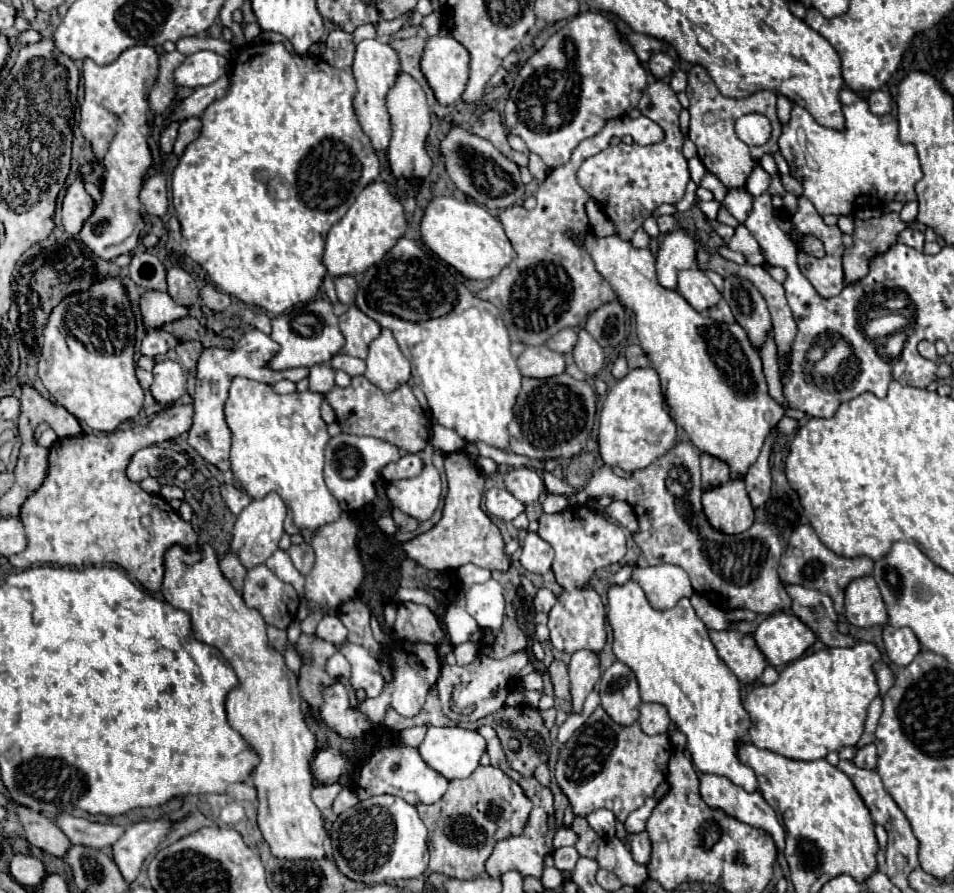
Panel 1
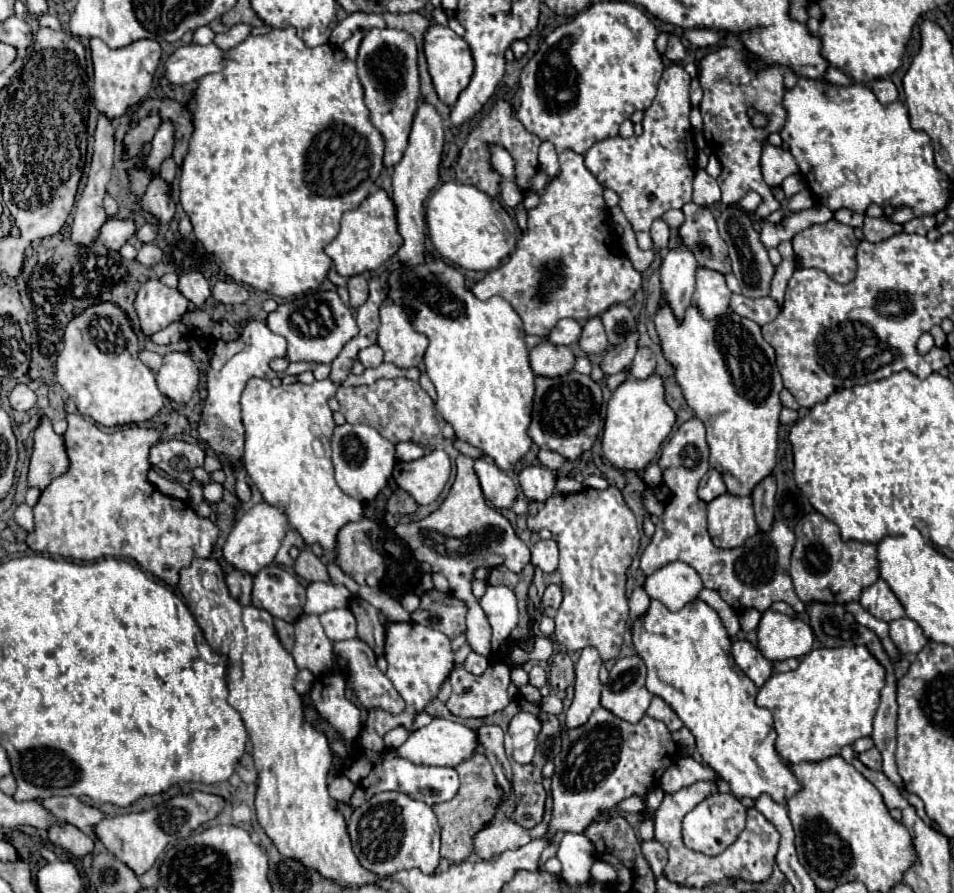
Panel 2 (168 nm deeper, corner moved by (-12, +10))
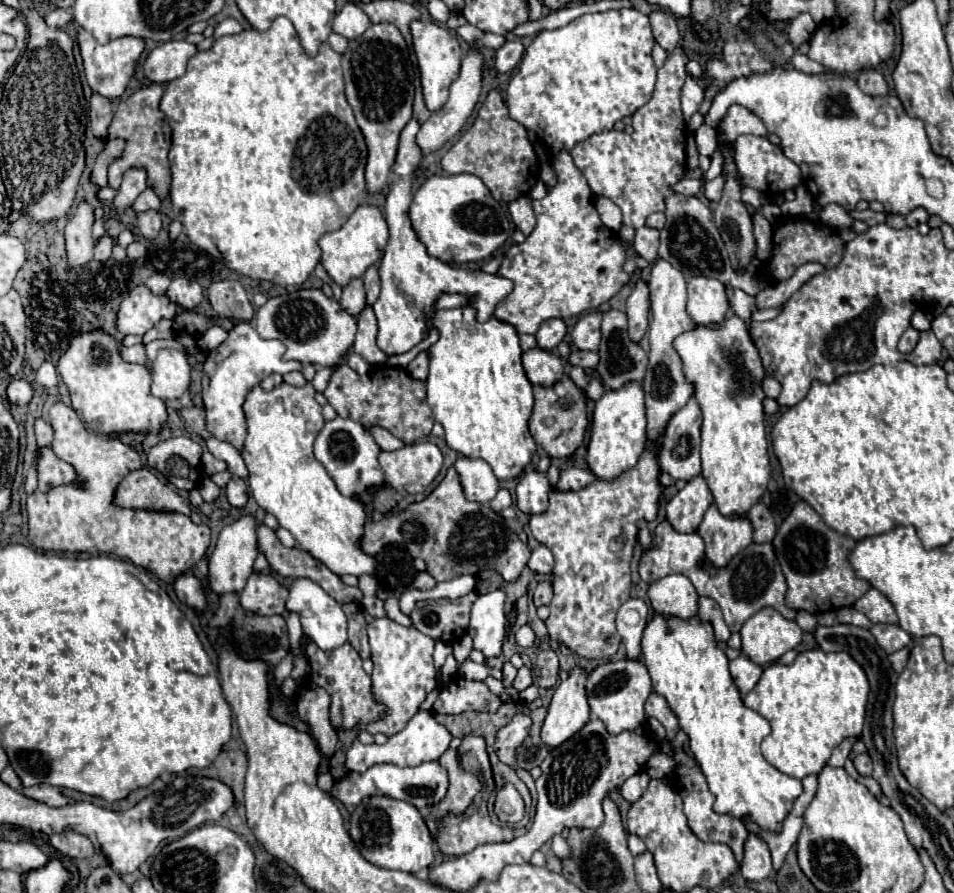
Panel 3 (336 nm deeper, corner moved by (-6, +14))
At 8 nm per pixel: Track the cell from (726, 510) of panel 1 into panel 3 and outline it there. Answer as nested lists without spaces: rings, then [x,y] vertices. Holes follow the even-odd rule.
[[[715,503],[707,509],[697,533],[705,541],[707,561],[715,567],[725,567],[733,555],[753,541],[753,527],[749,519],[741,515],[725,517],[719,513]]]

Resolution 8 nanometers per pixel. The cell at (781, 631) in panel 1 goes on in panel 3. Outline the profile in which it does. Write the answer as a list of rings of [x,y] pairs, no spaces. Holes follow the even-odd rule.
[[[765,607],[741,627],[743,653],[765,667],[801,643],[803,631],[795,621],[781,617],[773,607]]]

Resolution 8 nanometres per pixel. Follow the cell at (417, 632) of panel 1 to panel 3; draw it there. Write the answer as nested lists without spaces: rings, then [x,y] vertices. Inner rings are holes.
[[[472,591],[457,601],[441,599],[441,603],[431,601],[425,607],[417,607],[413,609],[413,613],[409,615],[413,625],[437,639],[437,641],[455,641],[459,637],[465,635],[467,625],[469,625],[469,611],[473,601],[478,598],[478,593]]]

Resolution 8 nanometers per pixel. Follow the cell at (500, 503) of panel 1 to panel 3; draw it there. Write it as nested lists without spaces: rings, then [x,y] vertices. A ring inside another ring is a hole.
[[[459,457],[455,461],[455,469],[461,477],[461,485],[463,485],[465,497],[469,501],[491,503],[491,499],[499,491],[499,481],[497,481],[493,469],[485,461]]]

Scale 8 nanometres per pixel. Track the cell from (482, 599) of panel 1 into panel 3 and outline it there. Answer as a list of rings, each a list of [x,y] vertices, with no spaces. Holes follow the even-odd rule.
[[[495,589],[491,593],[479,595],[471,609],[469,635],[473,637],[475,649],[485,657],[501,655],[501,645],[505,641],[505,591]]]

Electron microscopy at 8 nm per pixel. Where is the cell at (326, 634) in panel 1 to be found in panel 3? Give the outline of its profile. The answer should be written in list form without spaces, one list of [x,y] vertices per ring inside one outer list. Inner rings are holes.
[[[295,579],[295,583],[289,589],[289,599],[287,599],[287,611],[297,611],[301,625],[305,629],[305,635],[317,643],[323,651],[331,651],[347,641],[347,617],[341,609],[341,605],[329,597],[317,583],[311,579]]]

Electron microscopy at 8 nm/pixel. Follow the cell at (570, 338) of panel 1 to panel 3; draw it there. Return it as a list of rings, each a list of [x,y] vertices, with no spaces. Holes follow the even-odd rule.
[[[549,319],[539,327],[539,331],[535,335],[537,337],[537,345],[541,349],[551,351],[563,341],[565,333],[567,333],[567,325],[565,325],[563,319]]]

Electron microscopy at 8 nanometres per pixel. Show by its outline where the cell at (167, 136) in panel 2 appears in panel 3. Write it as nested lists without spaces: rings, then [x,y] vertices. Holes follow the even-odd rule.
[[[141,167],[129,169],[123,175],[123,183],[121,183],[119,193],[117,193],[115,201],[113,201],[113,207],[117,207],[119,211],[123,211],[125,207],[129,207],[137,199],[137,195],[141,191],[145,191],[145,187],[147,187],[147,171],[141,169]]]

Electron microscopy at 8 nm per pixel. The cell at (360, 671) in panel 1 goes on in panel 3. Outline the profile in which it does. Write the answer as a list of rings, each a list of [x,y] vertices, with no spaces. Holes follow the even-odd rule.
[[[307,643],[307,655],[311,663],[311,679],[317,685],[325,685],[325,689],[331,695],[331,721],[339,729],[351,729],[355,723],[373,723],[385,715],[385,705],[381,705],[373,697],[373,687],[371,687],[371,677],[363,671],[361,667],[361,657],[359,653],[351,647],[351,643],[345,643],[337,649],[323,651],[317,649],[317,645]],[[317,677],[317,679],[315,679]]]

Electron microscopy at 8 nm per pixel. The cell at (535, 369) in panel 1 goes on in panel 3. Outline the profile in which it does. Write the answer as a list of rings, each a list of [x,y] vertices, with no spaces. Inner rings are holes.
[[[541,347],[523,353],[523,369],[533,385],[545,387],[557,383],[565,375],[563,359],[555,351],[547,351]]]

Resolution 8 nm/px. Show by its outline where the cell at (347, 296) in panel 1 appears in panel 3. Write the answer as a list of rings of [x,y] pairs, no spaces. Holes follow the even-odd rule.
[[[361,279],[349,281],[349,285],[343,287],[343,295],[341,295],[339,303],[341,303],[341,307],[349,315],[357,317],[365,309],[365,289],[363,289],[363,281]]]

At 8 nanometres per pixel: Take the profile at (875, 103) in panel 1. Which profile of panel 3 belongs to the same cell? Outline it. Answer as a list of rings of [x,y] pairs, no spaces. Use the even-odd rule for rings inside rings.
[[[865,69],[861,71],[859,79],[857,79],[857,85],[861,87],[863,93],[869,93],[869,95],[887,95],[887,83],[883,79],[883,75],[875,69]]]

